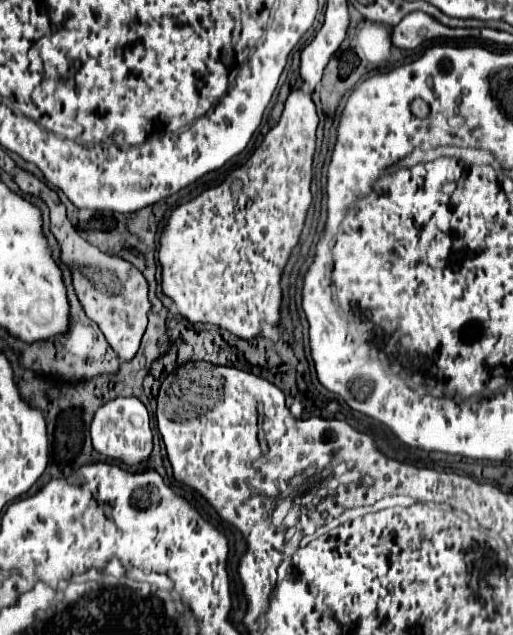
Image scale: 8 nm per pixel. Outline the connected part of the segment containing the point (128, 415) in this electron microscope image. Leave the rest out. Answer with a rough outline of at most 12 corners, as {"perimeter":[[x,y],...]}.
{"perimeter":[[115,398],[89,431],[99,454],[127,466],[153,452],[149,412],[137,398]]}

